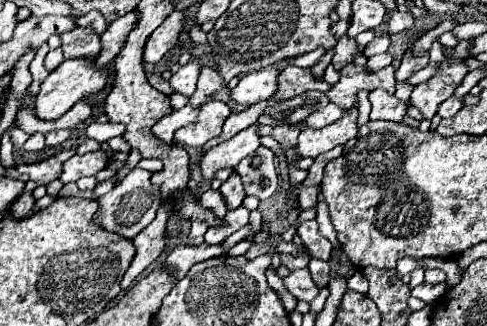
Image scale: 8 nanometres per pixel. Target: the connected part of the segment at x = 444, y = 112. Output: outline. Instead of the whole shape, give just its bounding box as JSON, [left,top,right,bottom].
[438,96,464,118]

